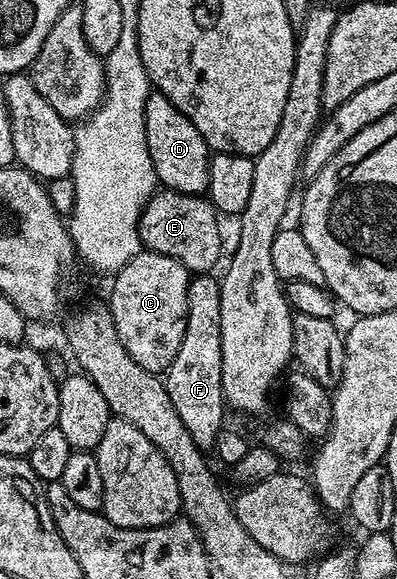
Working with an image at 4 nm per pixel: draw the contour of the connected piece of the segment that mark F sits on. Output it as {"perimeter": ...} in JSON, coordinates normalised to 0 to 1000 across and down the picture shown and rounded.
{"perimeter":[[[494,473],[474,485],[474,554],[458,598],[423,634],[413,665],[501,774],[534,777],[557,739],[567,737],[569,693],[559,674],[559,577],[554,575],[554,484],[534,473]]]}

